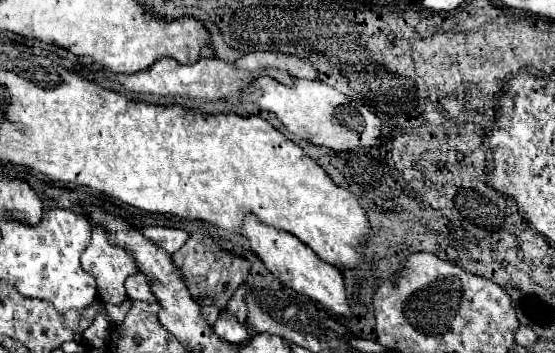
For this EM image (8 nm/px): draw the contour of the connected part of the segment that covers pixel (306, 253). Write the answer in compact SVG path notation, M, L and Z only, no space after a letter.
M245 215L243 219L243 235L247 237L251 249L259 255L259 259L263 261L263 265L285 285L291 287L297 293L303 293L307 297L311 297L313 301L319 301L327 311L339 315L339 317L351 317L351 309L347 303L347 295L345 295L345 287L343 287L343 277L339 273L337 267L327 265L325 261L321 261L319 257L315 257L315 253L311 253L311 249L307 249L307 245L303 245L297 237L293 237L287 231L279 231L273 229L265 223L259 223L255 215Z

